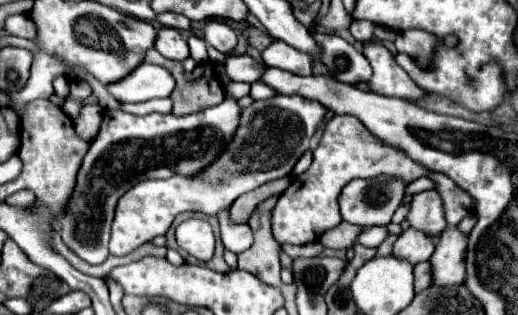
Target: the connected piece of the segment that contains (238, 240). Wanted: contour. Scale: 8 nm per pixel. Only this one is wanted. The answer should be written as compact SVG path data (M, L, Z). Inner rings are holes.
M228 210L222 212L222 216L220 216L220 230L222 230L222 234L220 234L222 244L236 254L244 252L253 243L253 232L250 226L247 223L234 223L232 226L230 218L228 218Z

